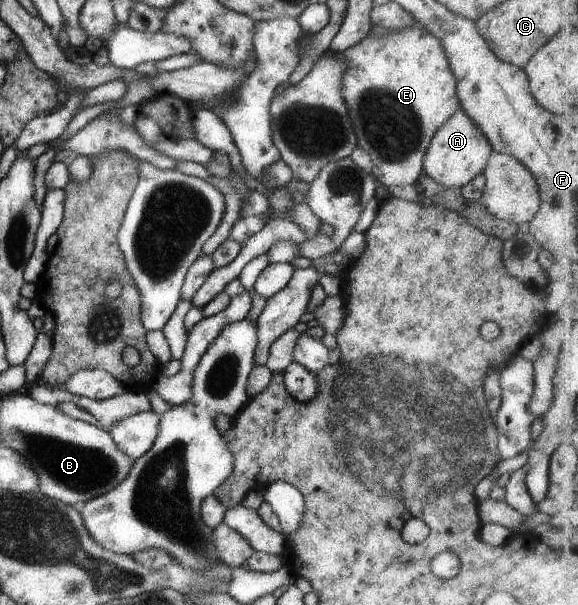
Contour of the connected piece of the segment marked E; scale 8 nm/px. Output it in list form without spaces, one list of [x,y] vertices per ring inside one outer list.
[[[402,27],[386,38],[376,38],[367,33],[360,42],[343,52],[330,52],[328,48],[320,54],[320,58],[328,58],[332,54],[346,60],[346,70],[340,82],[342,100],[347,114],[350,114],[357,146],[370,157],[374,178],[387,187],[414,185],[416,178],[423,173],[423,156],[432,135],[459,108],[455,78],[440,41],[422,27]]]

